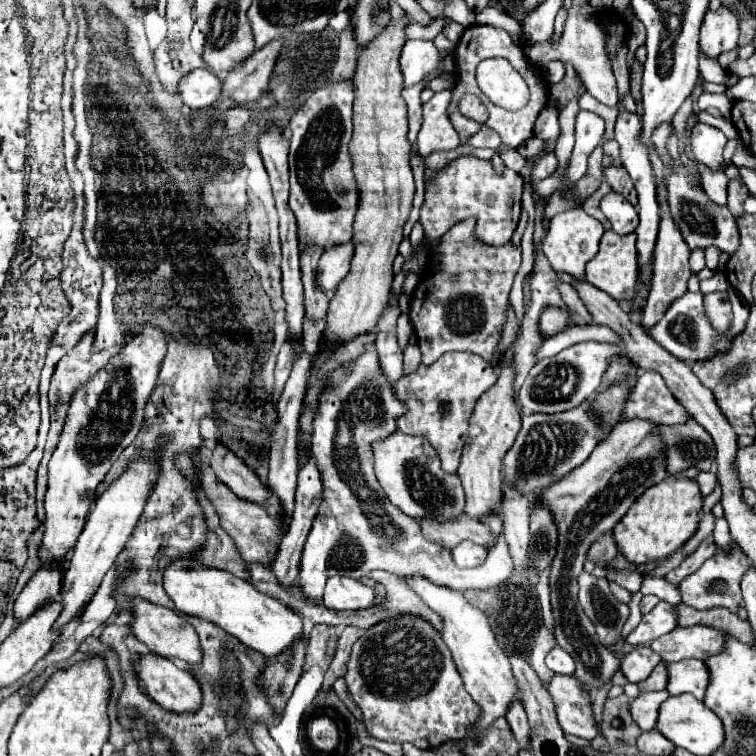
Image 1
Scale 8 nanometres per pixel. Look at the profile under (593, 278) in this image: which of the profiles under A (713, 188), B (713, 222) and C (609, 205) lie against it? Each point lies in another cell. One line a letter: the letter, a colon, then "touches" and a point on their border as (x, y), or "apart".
A: apart
B: apart
C: touches (619, 233)

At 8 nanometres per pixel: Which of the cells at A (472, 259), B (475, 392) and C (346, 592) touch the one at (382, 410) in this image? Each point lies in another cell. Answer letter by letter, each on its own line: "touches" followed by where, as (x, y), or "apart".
A: apart
B: touches (400, 403)
C: touches (332, 576)

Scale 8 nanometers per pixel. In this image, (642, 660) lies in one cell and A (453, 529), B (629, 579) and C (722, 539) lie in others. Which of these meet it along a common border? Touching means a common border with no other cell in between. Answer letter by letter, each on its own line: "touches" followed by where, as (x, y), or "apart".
A: apart
B: apart
C: apart

